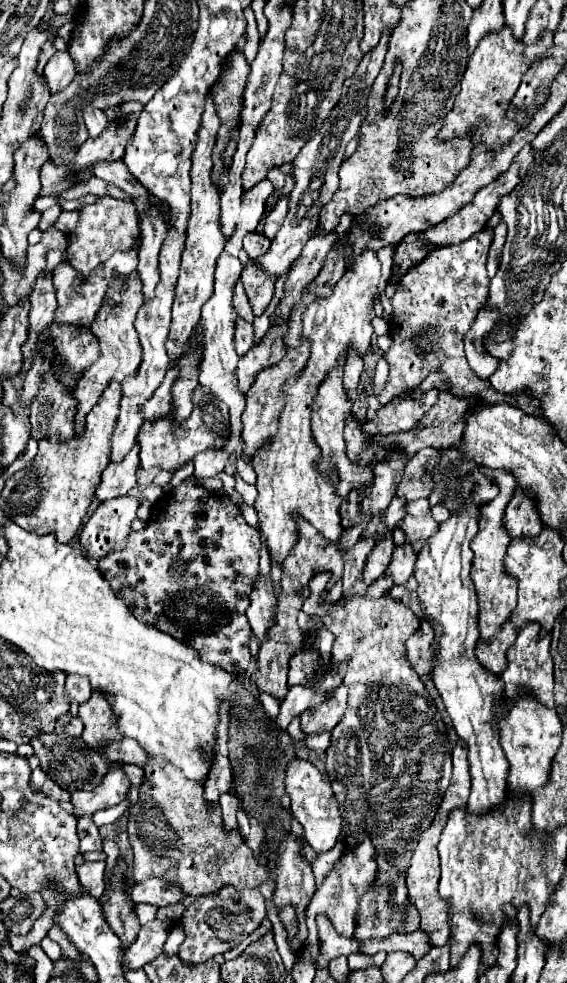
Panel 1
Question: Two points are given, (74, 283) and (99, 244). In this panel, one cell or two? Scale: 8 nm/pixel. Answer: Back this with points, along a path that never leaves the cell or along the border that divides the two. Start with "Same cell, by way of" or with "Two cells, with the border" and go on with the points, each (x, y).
Two cells, with the border (67, 261), (82, 276), (88, 277), (100, 264), (104, 264), (117, 251), (127, 251), (140, 238)

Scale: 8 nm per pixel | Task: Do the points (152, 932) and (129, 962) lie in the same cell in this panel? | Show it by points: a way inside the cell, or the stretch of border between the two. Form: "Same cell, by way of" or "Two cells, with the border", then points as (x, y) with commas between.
Same cell, by way of (146, 949)

